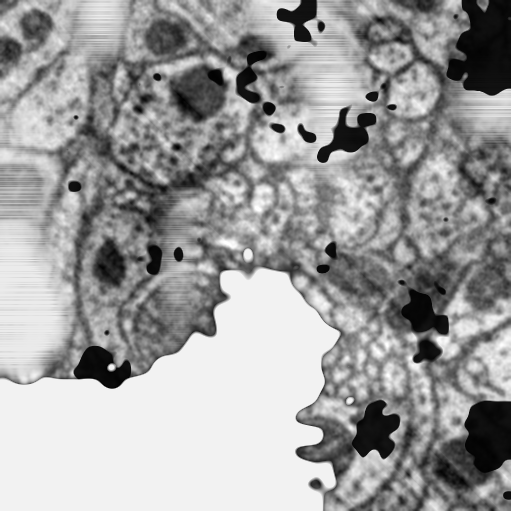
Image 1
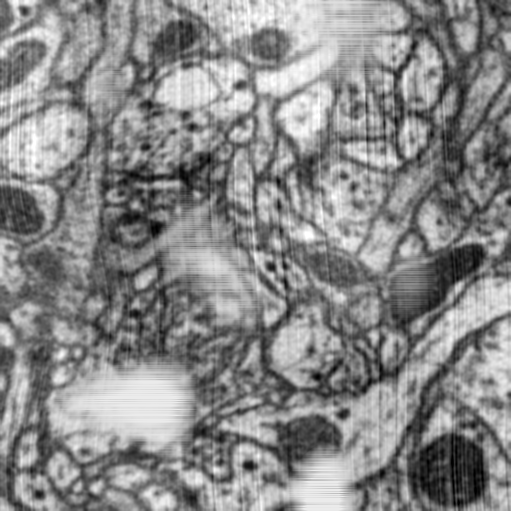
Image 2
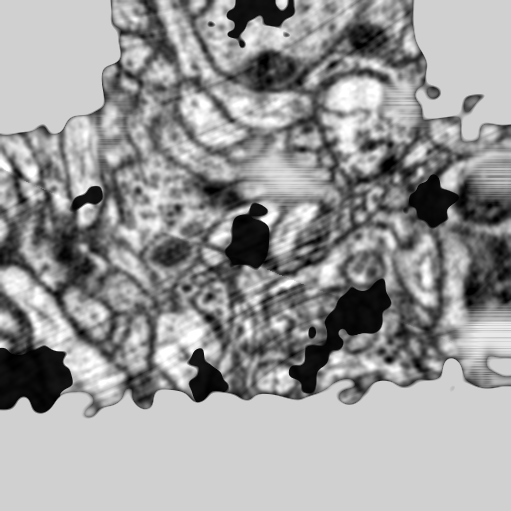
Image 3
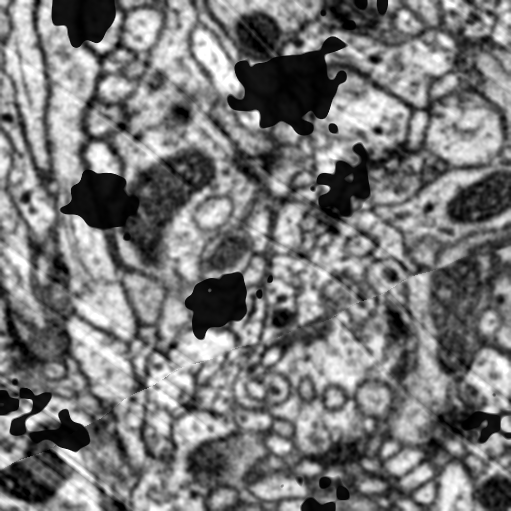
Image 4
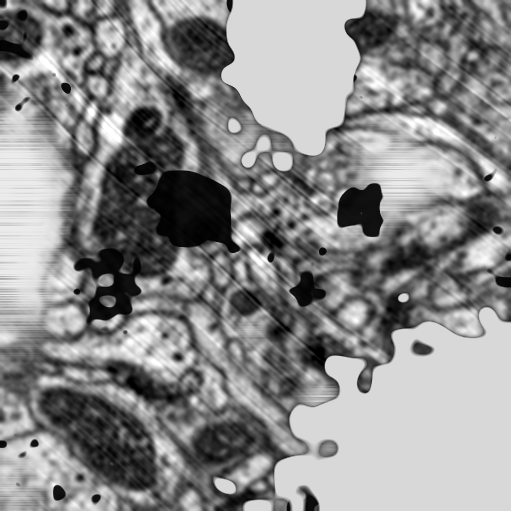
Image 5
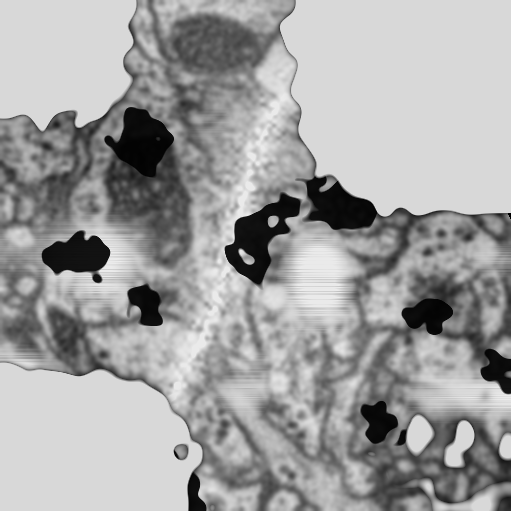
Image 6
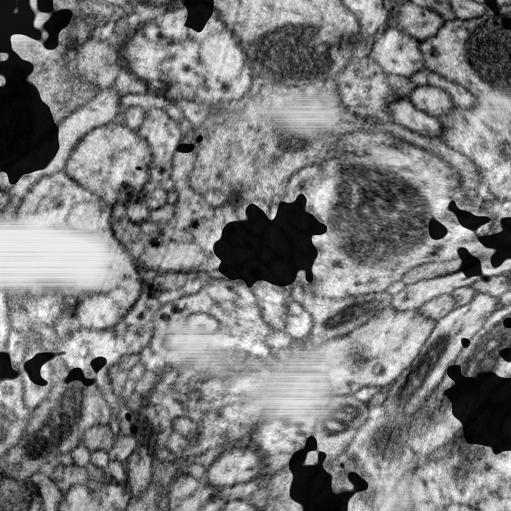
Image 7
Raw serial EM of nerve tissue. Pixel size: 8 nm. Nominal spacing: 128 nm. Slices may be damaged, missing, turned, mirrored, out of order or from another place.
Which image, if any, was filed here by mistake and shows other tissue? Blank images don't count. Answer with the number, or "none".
none

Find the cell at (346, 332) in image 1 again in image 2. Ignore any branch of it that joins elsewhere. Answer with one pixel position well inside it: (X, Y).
(367, 312)

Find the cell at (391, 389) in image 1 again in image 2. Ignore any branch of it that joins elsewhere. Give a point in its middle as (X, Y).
(394, 349)

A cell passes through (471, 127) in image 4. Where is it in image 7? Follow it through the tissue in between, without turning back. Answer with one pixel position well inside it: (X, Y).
(113, 161)

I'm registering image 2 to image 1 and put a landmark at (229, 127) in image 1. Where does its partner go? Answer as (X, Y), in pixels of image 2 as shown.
(236, 118)

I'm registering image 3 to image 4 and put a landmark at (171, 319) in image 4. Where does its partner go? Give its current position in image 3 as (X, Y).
(137, 304)

